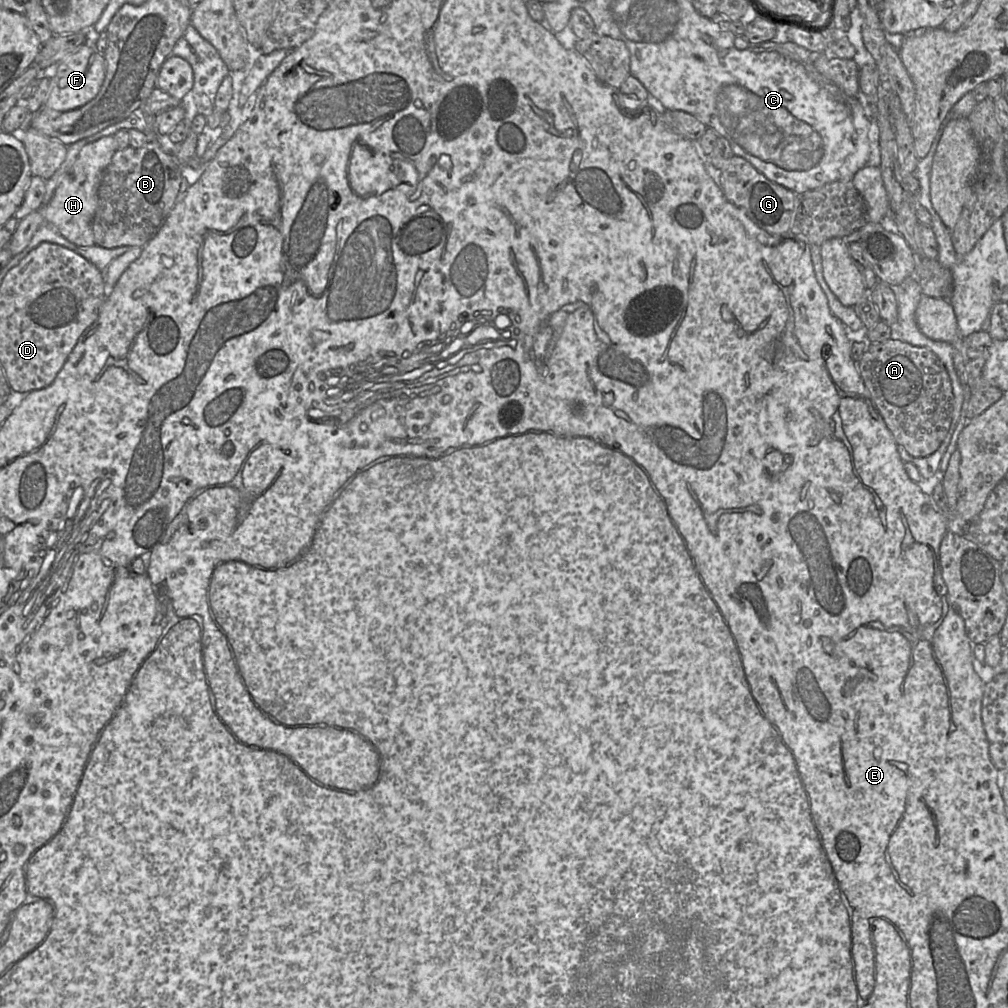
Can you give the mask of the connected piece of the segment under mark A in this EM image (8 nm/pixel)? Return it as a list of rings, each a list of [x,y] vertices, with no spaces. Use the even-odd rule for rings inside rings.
[[[894,335],[887,341],[869,344],[857,367],[875,408],[896,443],[903,446],[912,457],[923,458],[932,455],[949,432],[954,407],[951,380],[937,355],[926,347],[913,346]]]

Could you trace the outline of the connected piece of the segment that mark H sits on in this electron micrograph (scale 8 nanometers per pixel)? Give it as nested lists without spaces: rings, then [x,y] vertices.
[[[113,135],[102,137],[84,146],[72,167],[61,179],[50,202],[47,205],[42,205],[38,210],[19,221],[7,247],[11,254],[15,256],[24,250],[34,233],[43,224],[54,227],[65,239],[77,246],[93,246],[94,233],[92,223],[98,207],[99,186],[102,175],[117,150],[118,144]]]

